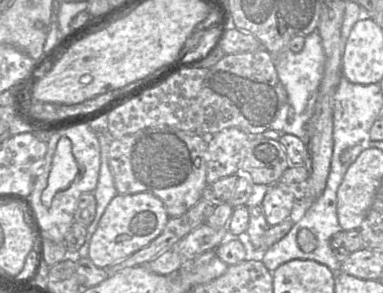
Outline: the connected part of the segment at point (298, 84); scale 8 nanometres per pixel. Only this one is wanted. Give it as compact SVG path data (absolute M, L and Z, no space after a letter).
M317 31L305 36L303 49L295 53L287 49L273 55L278 78L287 91L287 102L281 107L270 129L292 134L307 145L307 123L314 114L318 89L324 73L325 53Z

